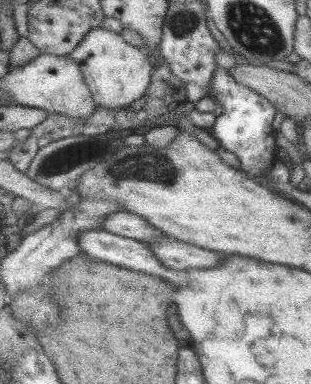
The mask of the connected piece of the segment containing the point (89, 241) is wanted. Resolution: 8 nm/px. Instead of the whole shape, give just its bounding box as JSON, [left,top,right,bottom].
[77,229,185,287]

